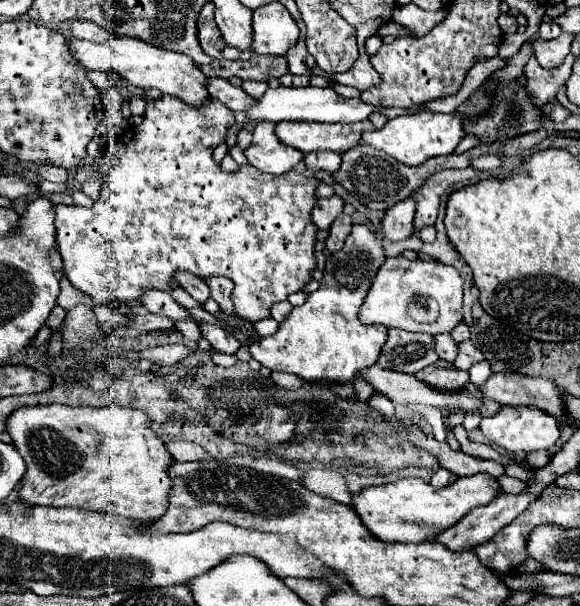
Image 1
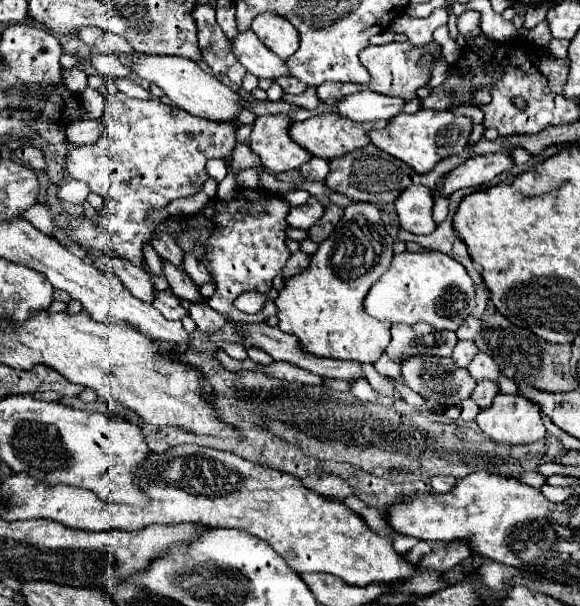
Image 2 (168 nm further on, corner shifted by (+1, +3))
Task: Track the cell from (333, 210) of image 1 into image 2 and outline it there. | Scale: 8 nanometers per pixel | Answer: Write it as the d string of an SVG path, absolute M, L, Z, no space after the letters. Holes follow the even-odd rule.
M310 197L302 207L292 207L288 213L288 225L296 229L310 229L324 215L324 207L316 197Z

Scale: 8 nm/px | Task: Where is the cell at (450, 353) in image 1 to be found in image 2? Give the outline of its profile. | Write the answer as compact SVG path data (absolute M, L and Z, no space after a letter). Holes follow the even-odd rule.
M458 341L456 343L456 347L454 347L454 355L452 355L452 359L454 359L454 363L458 365L458 367L468 367L468 363L478 355L478 347L476 347L476 343L474 341Z

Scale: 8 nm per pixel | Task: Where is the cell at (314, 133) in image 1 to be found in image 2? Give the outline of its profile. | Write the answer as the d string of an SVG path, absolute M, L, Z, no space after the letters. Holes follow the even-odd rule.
M314 115L292 125L292 139L308 149L314 157L334 159L370 143L366 125L352 123L342 115Z

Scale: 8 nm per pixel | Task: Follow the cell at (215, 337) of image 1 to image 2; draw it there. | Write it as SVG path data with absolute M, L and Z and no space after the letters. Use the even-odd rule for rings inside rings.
M204 301L190 305L188 315L194 319L194 323L198 325L200 331L216 331L216 329L222 329L226 323L226 319L222 315L218 315L214 309L210 309Z

